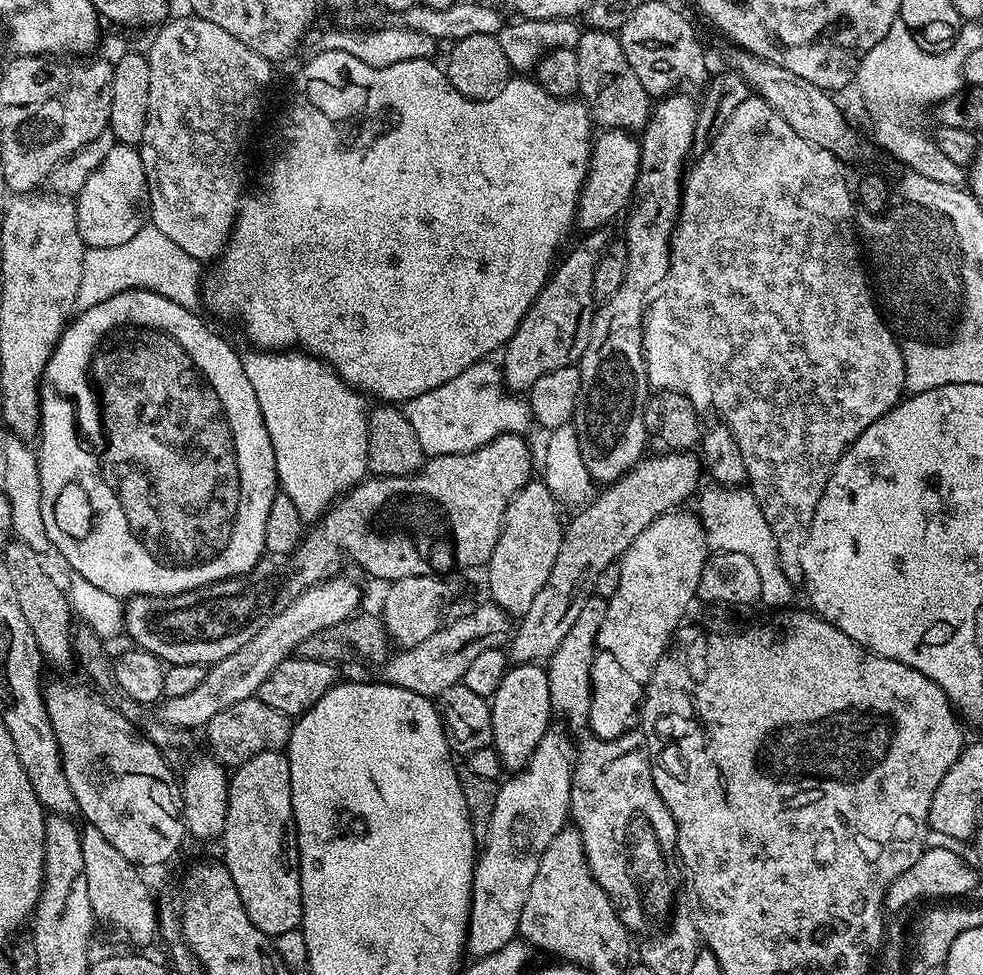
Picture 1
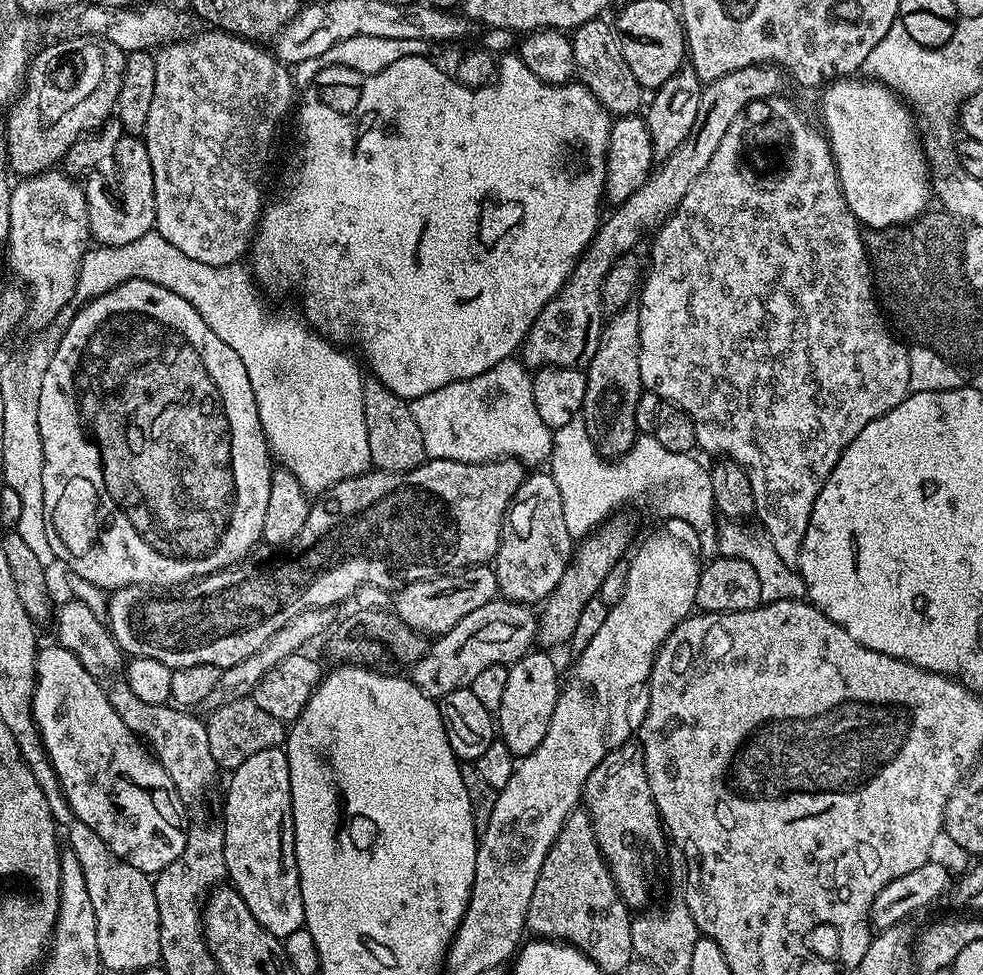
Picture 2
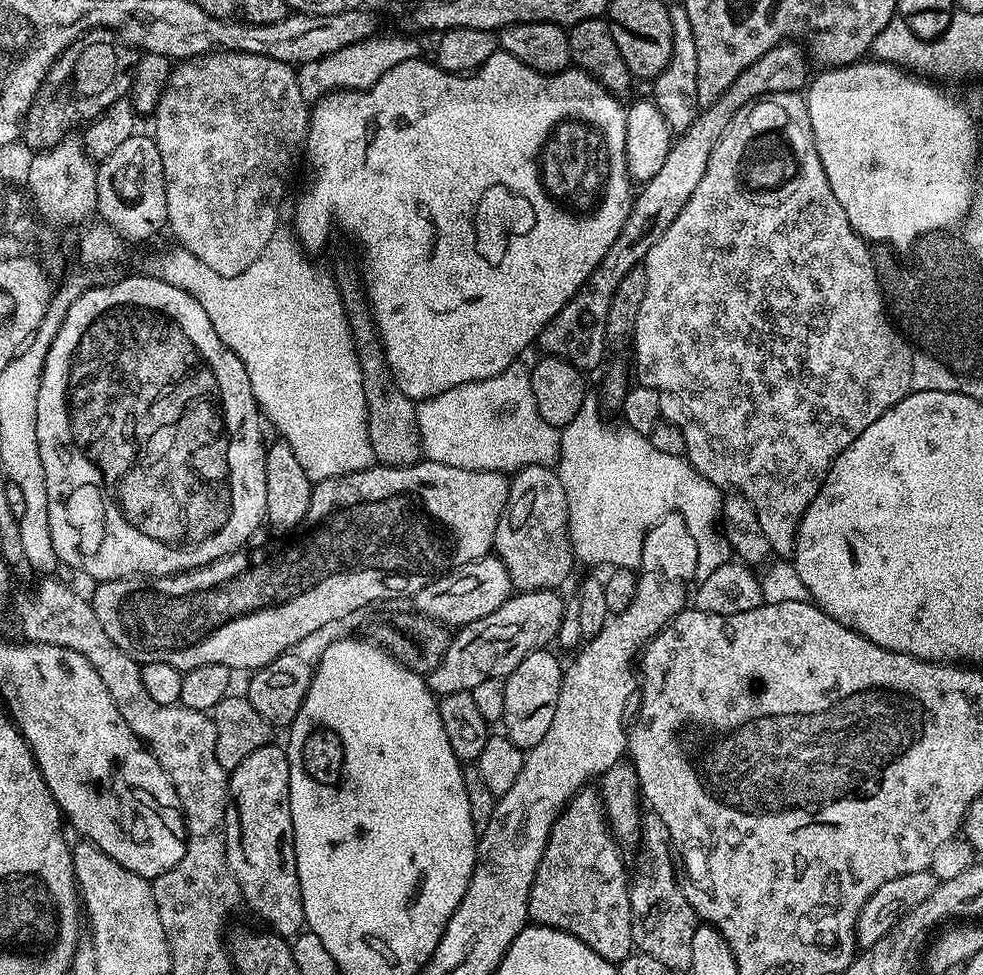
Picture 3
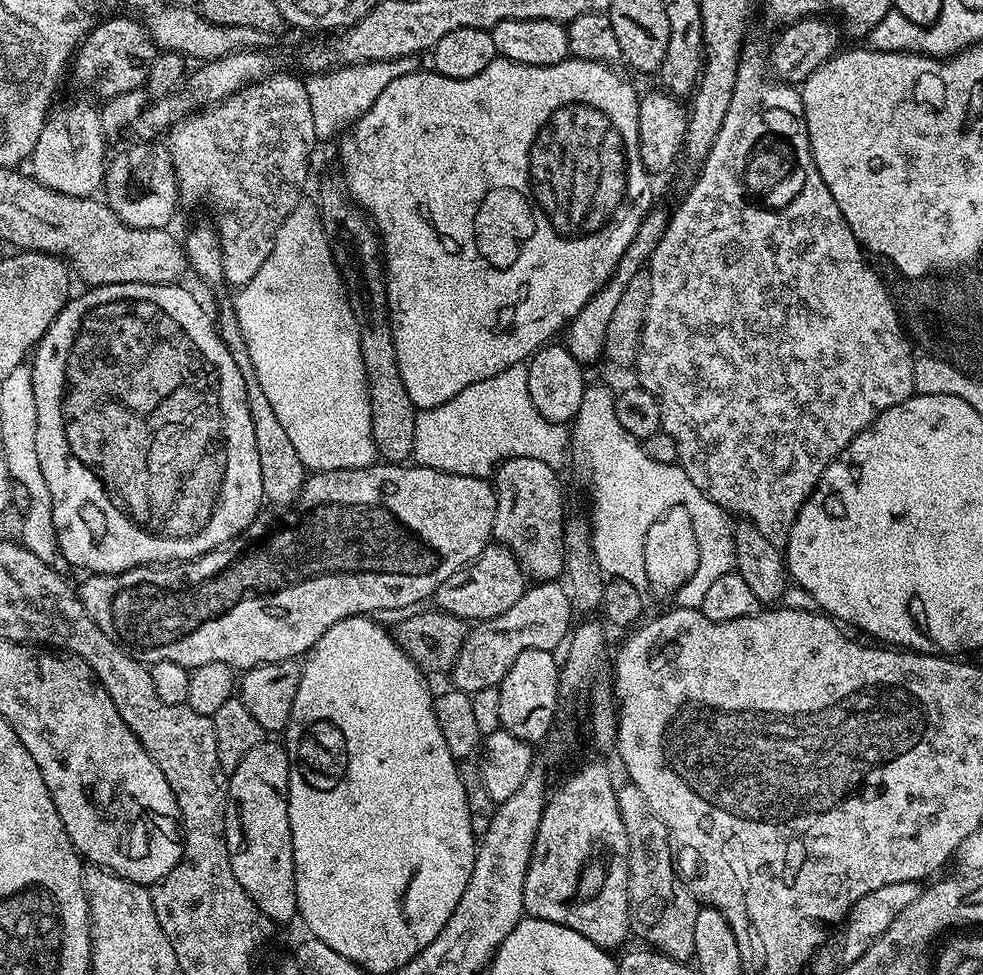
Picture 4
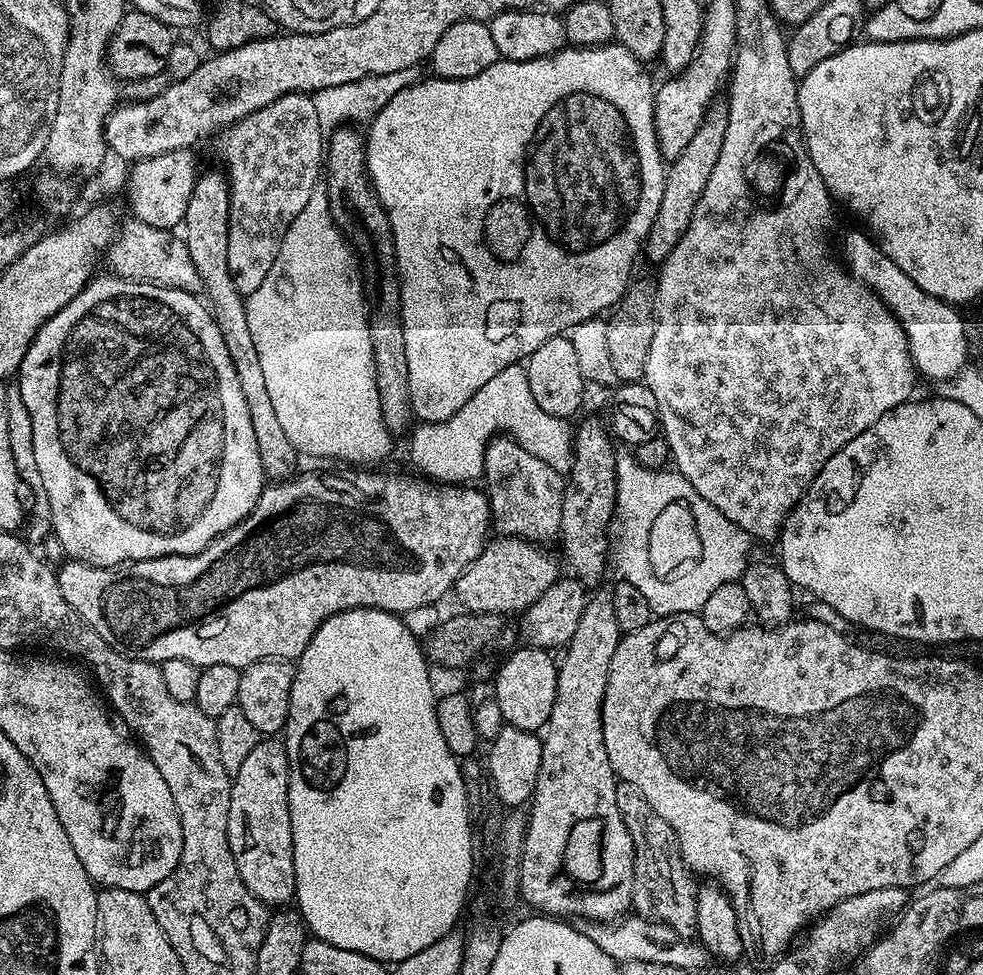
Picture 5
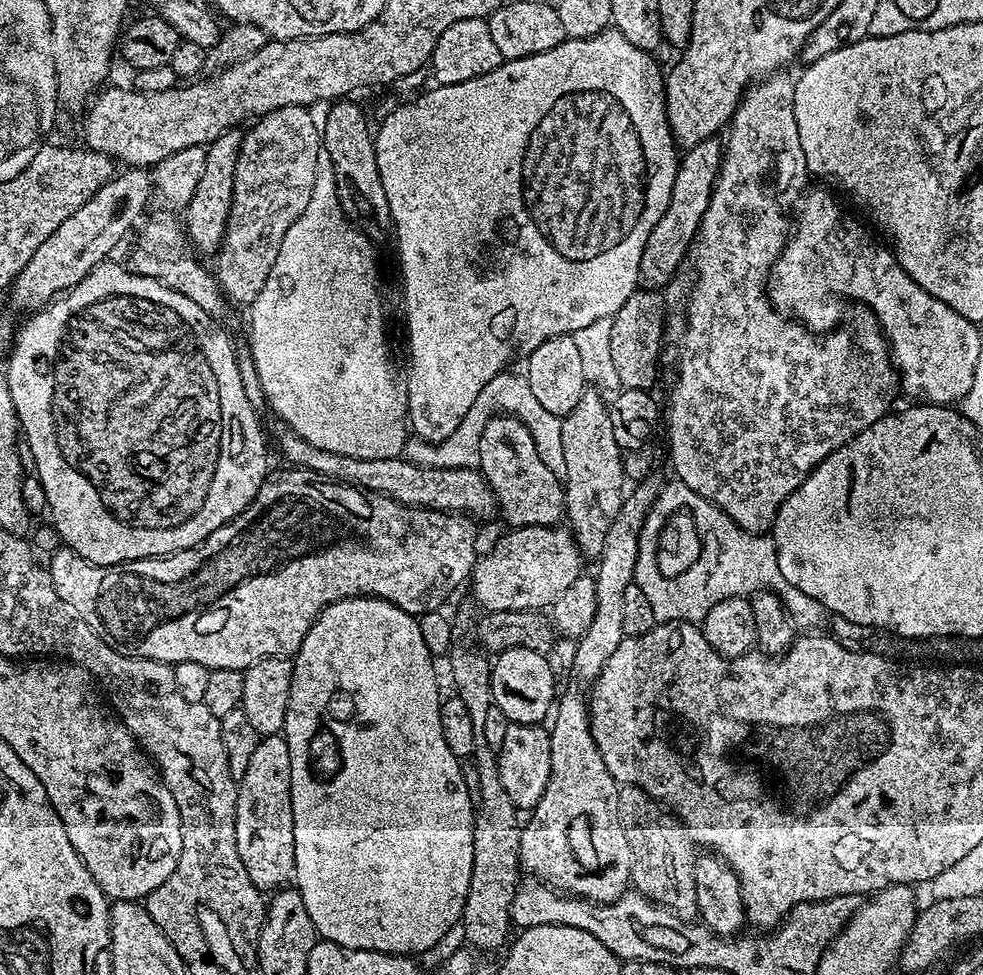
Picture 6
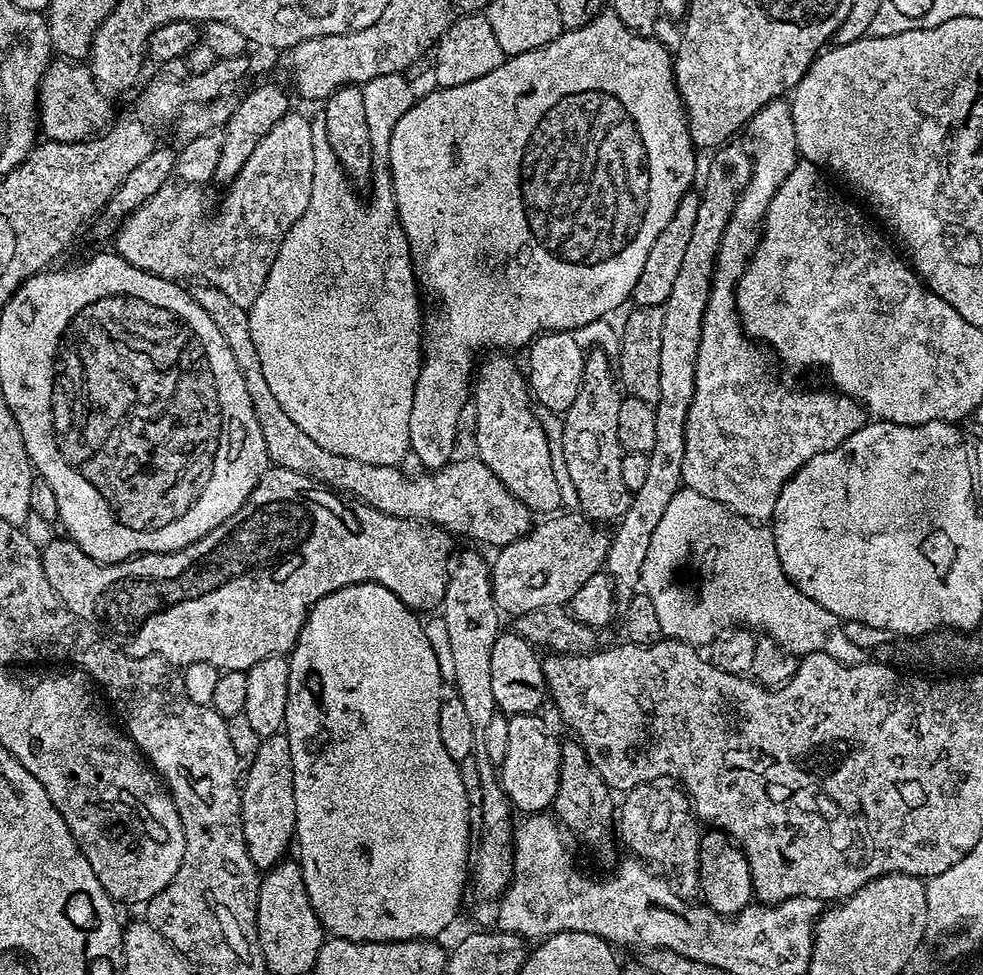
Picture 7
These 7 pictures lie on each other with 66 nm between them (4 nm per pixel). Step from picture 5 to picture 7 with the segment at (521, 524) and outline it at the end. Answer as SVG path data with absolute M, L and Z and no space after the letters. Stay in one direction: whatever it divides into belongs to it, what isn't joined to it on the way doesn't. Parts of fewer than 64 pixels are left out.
M488 354L479 361L478 371L474 376L475 455L500 479L502 486L531 512L552 514L561 507L552 464L554 452L553 449L551 452L548 446L543 426L527 408L528 400L530 404L530 389L526 383L525 373L521 365L519 368L508 356L511 355Z

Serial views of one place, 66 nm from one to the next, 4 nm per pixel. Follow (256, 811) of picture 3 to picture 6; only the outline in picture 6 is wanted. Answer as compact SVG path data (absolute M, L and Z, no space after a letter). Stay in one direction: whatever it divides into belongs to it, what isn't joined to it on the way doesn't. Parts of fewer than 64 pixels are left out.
M283 735L266 736L254 746L254 755L236 789L236 845L238 858L261 890L279 890L293 883L294 810L290 794L290 750Z

